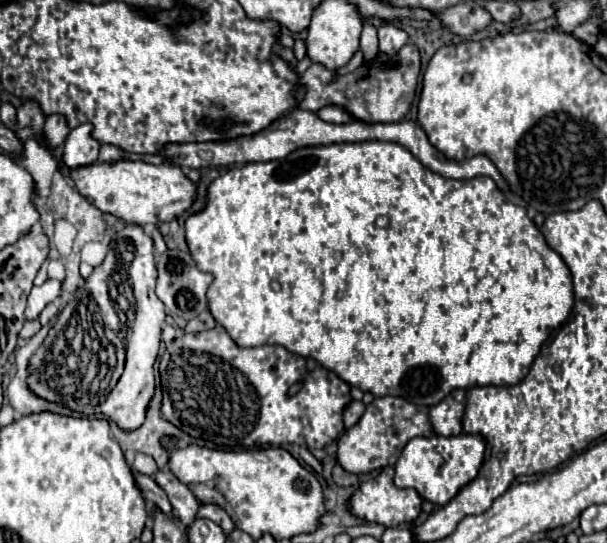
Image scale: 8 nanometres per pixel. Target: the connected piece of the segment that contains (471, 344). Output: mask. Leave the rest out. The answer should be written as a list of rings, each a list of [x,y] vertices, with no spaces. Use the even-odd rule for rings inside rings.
[[[357,141],[357,143],[331,143],[331,145],[317,145],[317,147],[301,147],[295,149],[289,157],[281,159],[281,161],[267,161],[267,163],[247,163],[243,167],[233,167],[229,169],[225,175],[217,177],[207,191],[207,205],[201,213],[195,213],[193,217],[189,217],[185,221],[185,235],[187,235],[187,245],[191,255],[197,261],[197,267],[201,271],[207,271],[215,277],[215,281],[209,287],[209,311],[213,313],[215,321],[219,325],[223,325],[227,329],[227,333],[235,339],[235,343],[239,343],[239,347],[257,347],[257,345],[283,345],[287,347],[287,351],[295,353],[295,355],[303,355],[303,357],[315,357],[317,355],[317,363],[321,363],[323,367],[327,367],[329,371],[335,371],[345,383],[359,387],[361,391],[371,391],[375,397],[383,397],[383,395],[399,395],[403,399],[407,399],[409,403],[415,405],[423,405],[423,407],[433,407],[435,403],[439,403],[441,399],[445,399],[453,389],[467,389],[467,387],[475,387],[475,385],[515,385],[521,383],[535,359],[535,355],[539,353],[539,347],[543,345],[543,341],[551,335],[553,329],[557,329],[571,313],[574,307],[574,291],[573,283],[571,283],[571,271],[569,267],[563,263],[561,255],[557,251],[553,251],[547,241],[543,239],[541,231],[535,227],[535,223],[527,217],[527,211],[521,205],[513,205],[505,199],[505,195],[497,189],[495,181],[489,177],[473,177],[473,179],[447,179],[439,173],[433,173],[431,169],[427,169],[425,165],[421,165],[421,161],[403,145],[399,143],[387,143],[387,141]],[[379,215],[389,217],[389,229],[379,229],[375,225],[375,219]]]

